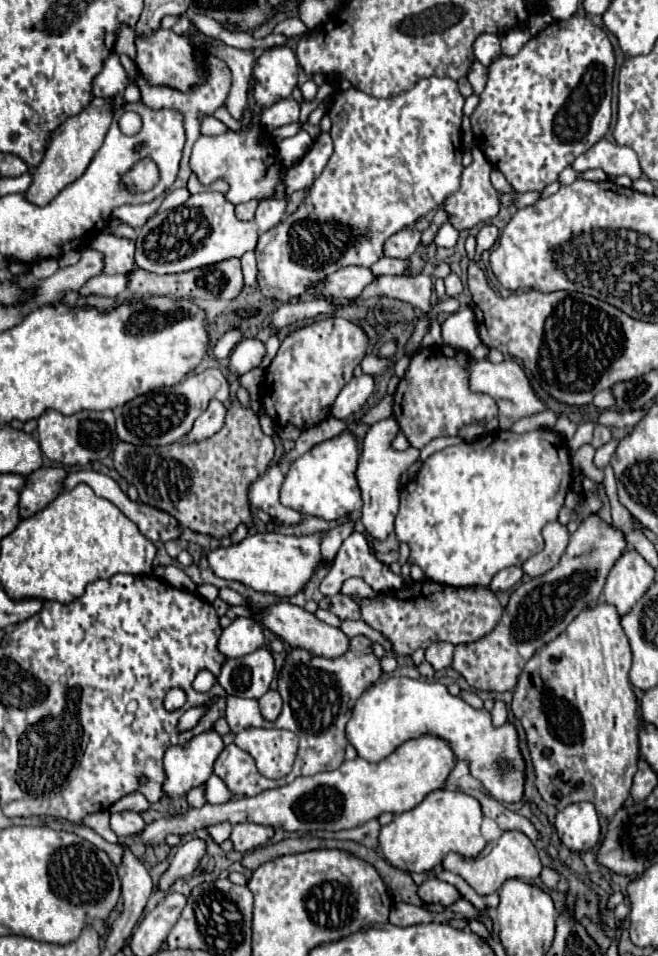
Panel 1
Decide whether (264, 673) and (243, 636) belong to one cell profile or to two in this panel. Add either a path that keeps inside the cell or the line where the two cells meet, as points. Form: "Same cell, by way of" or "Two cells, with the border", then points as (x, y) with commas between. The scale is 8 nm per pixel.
Two cells, with the border (227, 658), (243, 657), (265, 645)

